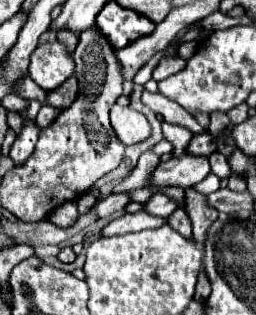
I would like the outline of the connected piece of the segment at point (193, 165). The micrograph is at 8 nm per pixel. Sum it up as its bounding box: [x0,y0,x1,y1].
[151,155,211,191]

